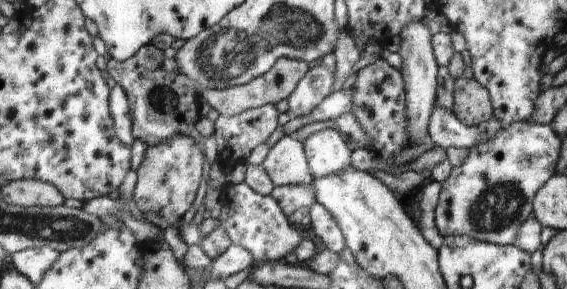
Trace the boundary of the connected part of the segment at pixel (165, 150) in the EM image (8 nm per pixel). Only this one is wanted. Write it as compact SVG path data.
M175 135L170 139L154 145L148 145L143 162L136 170L137 182L133 189L133 200L137 208L147 214L159 214L170 225L191 208L199 182L201 182L201 166L203 166L203 152L201 146L189 138L189 135Z

